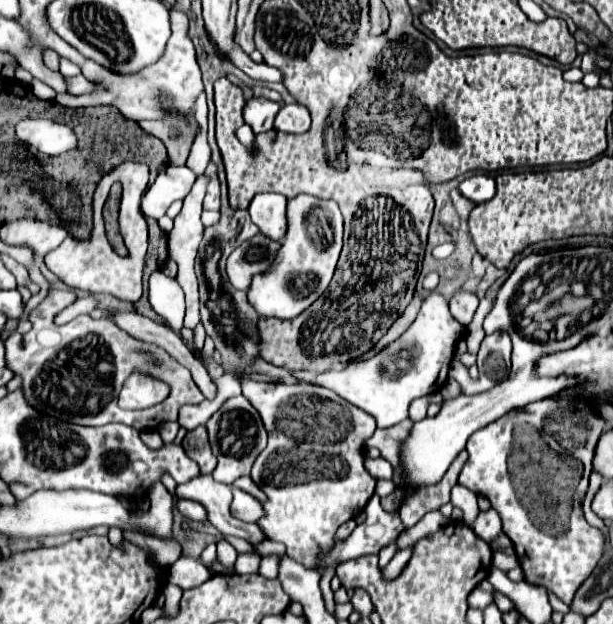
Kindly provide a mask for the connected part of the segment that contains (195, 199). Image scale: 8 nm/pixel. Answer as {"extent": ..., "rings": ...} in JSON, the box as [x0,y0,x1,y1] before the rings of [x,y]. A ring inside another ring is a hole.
{"extent":[170,176,206,328],"rings":[[[200,176],[192,188],[192,192],[184,198],[184,206],[182,206],[182,212],[174,218],[174,228],[170,232],[170,258],[174,258],[174,262],[178,264],[178,284],[182,286],[184,290],[184,298],[186,298],[186,316],[184,316],[184,326],[186,328],[194,328],[198,322],[200,322],[200,312],[198,312],[198,282],[196,282],[196,274],[194,274],[194,258],[196,258],[196,252],[198,252],[198,246],[200,246],[200,240],[202,240],[202,234],[204,234],[204,226],[200,222],[200,214],[202,214],[202,198],[204,198],[204,192],[206,192],[206,178]]]}

